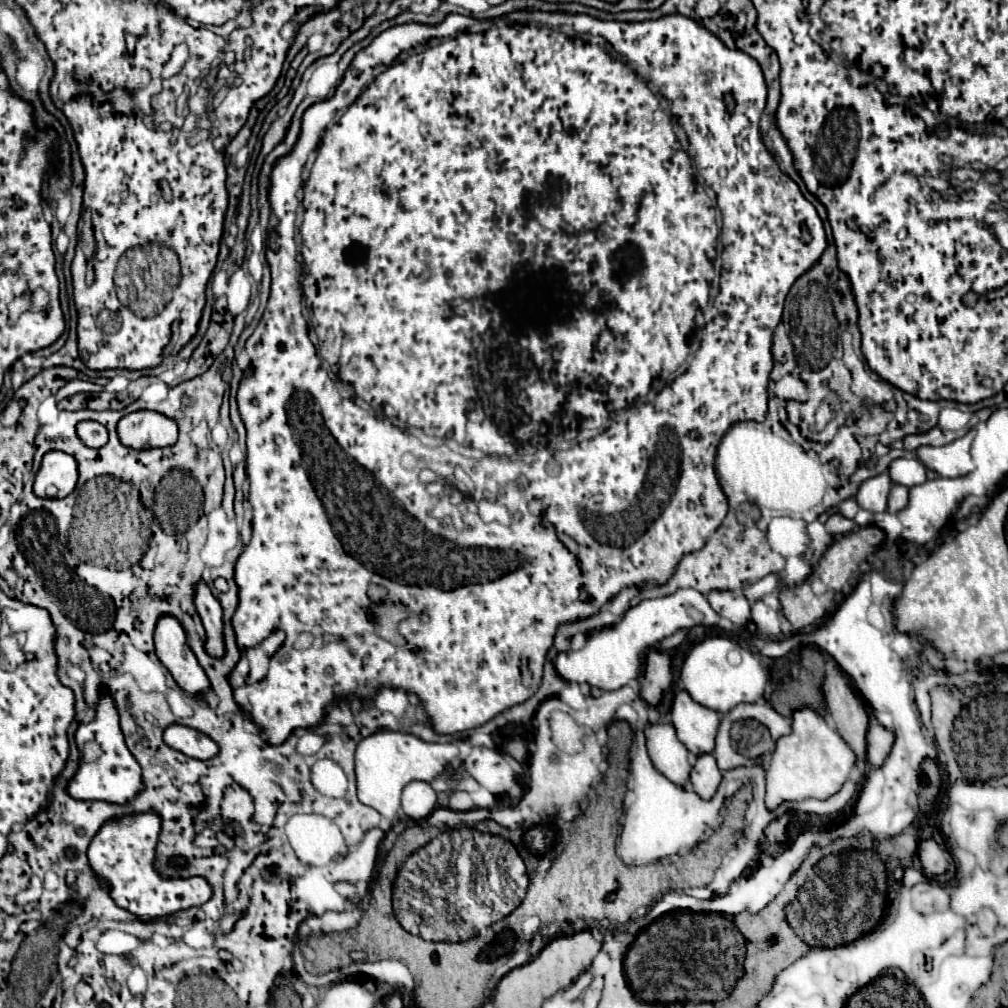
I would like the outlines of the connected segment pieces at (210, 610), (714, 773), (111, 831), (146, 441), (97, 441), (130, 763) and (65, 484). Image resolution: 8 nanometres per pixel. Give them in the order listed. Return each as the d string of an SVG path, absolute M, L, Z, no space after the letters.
M199 581L197 593L195 593L195 607L201 615L201 621L205 625L207 641L205 641L205 651L219 659L225 655L225 643L221 643L221 627L223 627L223 609L219 601L213 597L211 589L207 587L205 581Z
M713 755L697 757L693 771L691 771L691 785L701 799L711 799L721 783L721 771L713 759Z
M155 813L125 815L105 823L91 841L87 851L93 871L111 883L111 897L115 899L115 903L127 909L129 913L137 915L137 919L145 923L159 917L169 917L181 909L199 907L207 903L213 895L209 881L203 877L163 879L155 871L153 859L155 859L159 829L161 829L161 819Z
M135 411L117 423L119 439L131 449L155 449L177 443L177 423L157 411Z
M81 421L77 425L77 435L87 447L93 449L99 449L107 443L107 429L97 421Z
M101 691L101 699L97 703L97 711L95 717L89 723L81 723L75 739L77 739L77 747L83 751L83 745L87 741L95 741L99 743L99 747L103 749L103 755L97 757L91 763L81 763L77 773L73 775L73 779L69 781L69 795L77 801L107 801L107 803L127 803L137 799L137 795L143 791L143 777L141 777L141 767L135 761L135 757L131 755L131 751L127 749L125 741L123 741L123 733L119 727L119 715L117 715L117 707L113 703L113 699L109 695L105 695Z
M49 451L33 483L37 497L67 497L77 485L77 463L63 451Z

